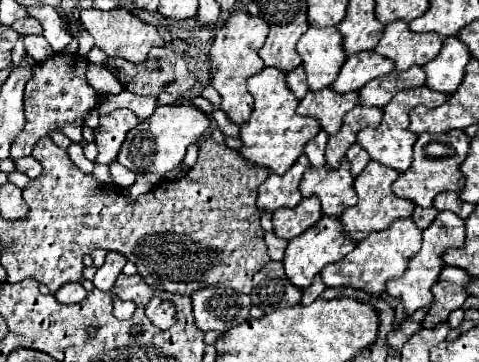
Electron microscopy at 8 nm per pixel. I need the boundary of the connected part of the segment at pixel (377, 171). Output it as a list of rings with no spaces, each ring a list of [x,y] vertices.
[[[369,161],[369,165],[363,169],[363,173],[353,183],[353,189],[357,193],[357,205],[345,209],[343,215],[341,215],[341,225],[343,225],[345,237],[349,237],[351,241],[359,243],[371,231],[387,229],[395,219],[399,219],[399,217],[411,217],[415,205],[409,199],[401,199],[401,197],[393,195],[393,191],[391,191],[391,183],[397,179],[397,175],[399,175],[397,171],[387,169],[381,163]]]

